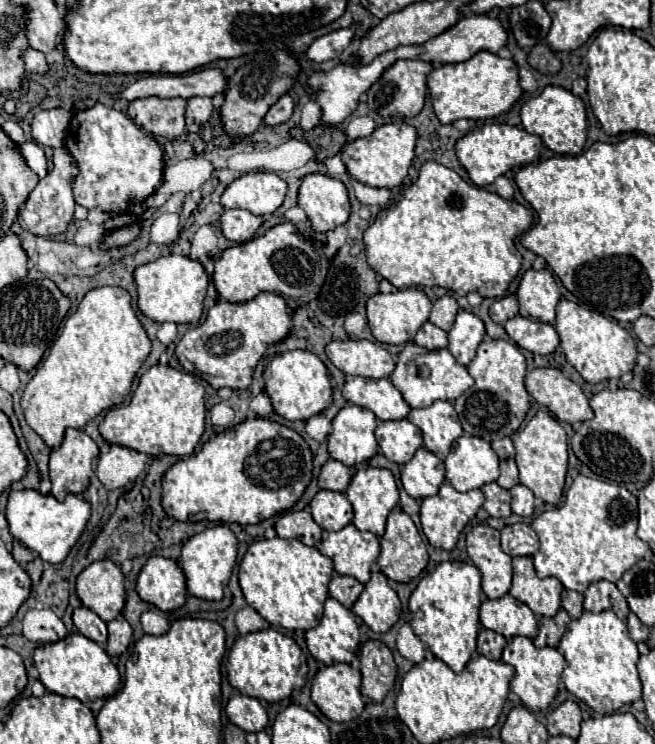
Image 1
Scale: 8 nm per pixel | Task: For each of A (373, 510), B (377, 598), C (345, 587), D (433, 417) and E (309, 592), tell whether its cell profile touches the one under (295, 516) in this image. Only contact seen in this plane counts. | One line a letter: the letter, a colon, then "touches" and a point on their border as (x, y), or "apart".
A: apart
B: apart
C: apart
D: apart
E: touches (296, 539)

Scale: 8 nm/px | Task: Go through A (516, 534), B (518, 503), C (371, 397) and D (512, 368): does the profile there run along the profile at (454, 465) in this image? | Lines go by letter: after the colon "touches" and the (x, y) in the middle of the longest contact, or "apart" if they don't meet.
A: apart
B: apart
C: apart
D: touches (477, 437)

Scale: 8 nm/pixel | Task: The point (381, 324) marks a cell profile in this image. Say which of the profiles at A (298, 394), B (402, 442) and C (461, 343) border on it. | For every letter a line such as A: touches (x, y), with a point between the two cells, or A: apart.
A: apart
B: apart
C: apart

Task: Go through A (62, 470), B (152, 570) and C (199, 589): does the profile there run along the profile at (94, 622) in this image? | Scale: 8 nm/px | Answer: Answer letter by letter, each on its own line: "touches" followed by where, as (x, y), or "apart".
A: apart
B: apart
C: apart

